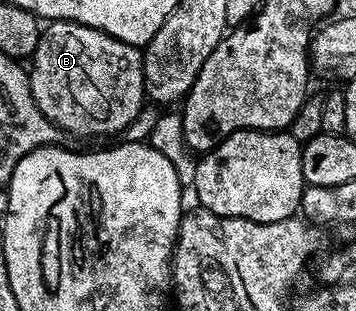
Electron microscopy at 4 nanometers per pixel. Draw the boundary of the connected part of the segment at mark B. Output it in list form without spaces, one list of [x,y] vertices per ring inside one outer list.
[[[50,21],[42,29],[39,48],[28,71],[31,96],[66,135],[120,135],[146,105],[145,67],[138,47],[128,46],[78,22]]]

